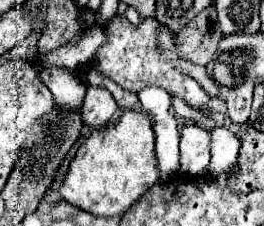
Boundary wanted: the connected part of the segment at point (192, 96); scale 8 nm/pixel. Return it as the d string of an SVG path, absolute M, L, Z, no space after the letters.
M125 17L111 19L107 25L107 41L95 53L95 67L127 91L139 93L141 89L145 89L149 85L157 85L157 87L185 99L191 107L209 105L216 112L227 114L224 102L217 98L207 97L207 93L201 89L201 85L195 79L185 77L173 65L169 65L169 61L165 61L165 57L161 57L161 53L157 49L157 29L161 29L161 25L157 25L155 19L143 19L139 27L133 27Z

